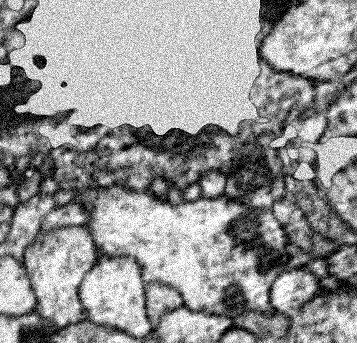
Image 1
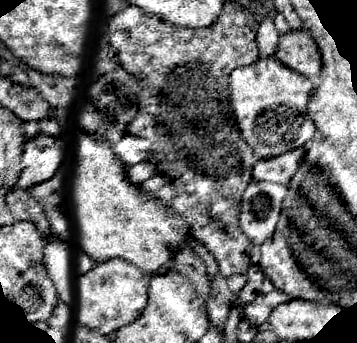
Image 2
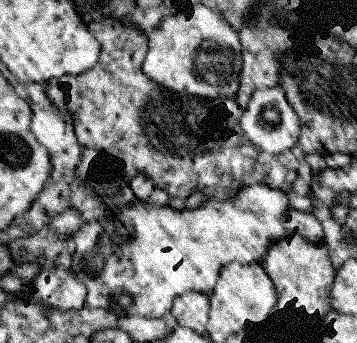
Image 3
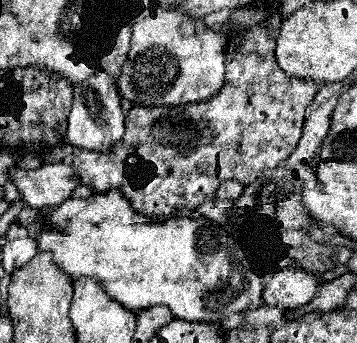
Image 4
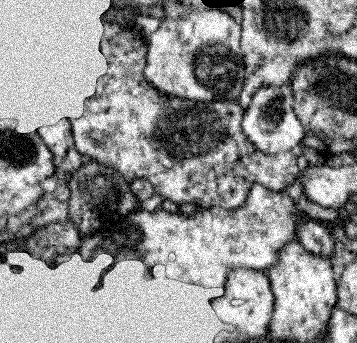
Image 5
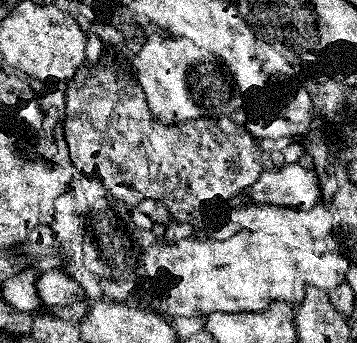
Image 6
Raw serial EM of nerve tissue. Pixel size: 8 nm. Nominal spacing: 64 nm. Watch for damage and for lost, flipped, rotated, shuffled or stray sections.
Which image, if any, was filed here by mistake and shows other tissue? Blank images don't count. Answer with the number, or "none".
none

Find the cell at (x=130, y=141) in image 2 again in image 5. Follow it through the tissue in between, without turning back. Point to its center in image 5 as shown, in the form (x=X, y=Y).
(x=142, y=189)

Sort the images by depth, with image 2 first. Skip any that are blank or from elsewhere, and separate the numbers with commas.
2, 1, 3, 5, 4, 6

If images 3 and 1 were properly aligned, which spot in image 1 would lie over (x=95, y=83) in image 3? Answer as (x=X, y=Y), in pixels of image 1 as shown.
(x=261, y=83)

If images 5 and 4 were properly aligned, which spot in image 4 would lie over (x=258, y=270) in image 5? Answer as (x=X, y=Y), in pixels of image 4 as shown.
(x=83, y=271)

